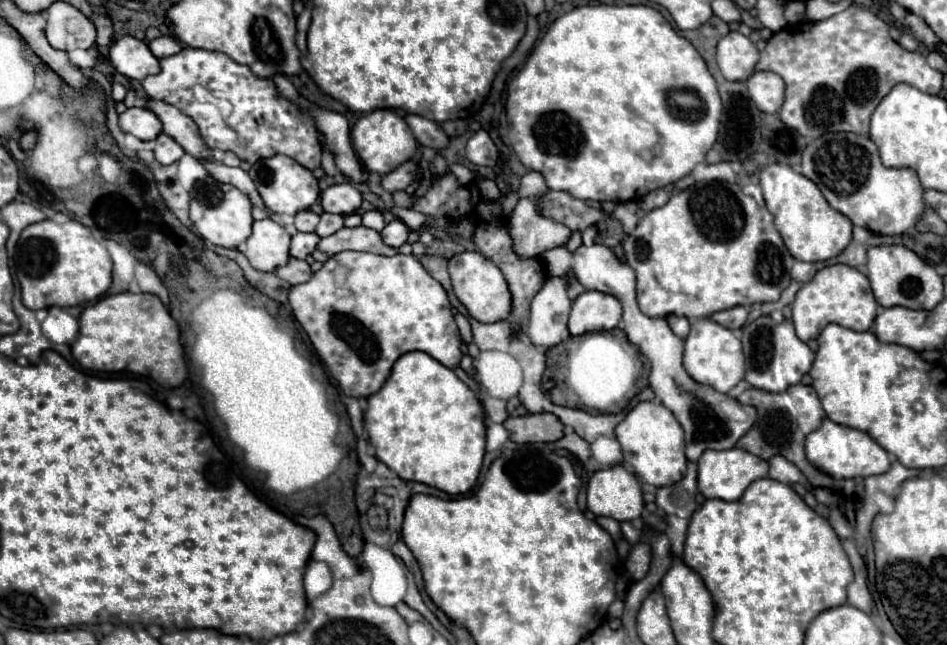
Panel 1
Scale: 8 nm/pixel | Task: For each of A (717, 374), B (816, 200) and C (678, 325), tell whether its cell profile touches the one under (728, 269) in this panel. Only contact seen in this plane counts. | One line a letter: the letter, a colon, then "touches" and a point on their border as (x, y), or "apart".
A: touches (701, 318)
B: touches (784, 242)
C: touches (680, 315)

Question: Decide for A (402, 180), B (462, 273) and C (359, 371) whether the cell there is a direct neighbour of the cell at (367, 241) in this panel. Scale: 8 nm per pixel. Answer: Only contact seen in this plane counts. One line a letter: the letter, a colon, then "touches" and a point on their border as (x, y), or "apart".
A: apart
B: apart
C: touches (362, 251)

